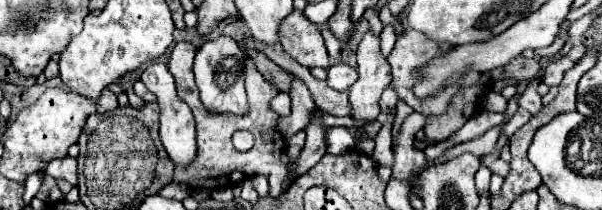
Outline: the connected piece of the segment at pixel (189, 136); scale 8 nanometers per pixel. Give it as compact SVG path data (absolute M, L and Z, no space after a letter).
M153 61L145 67L145 71L141 73L141 81L143 85L157 95L157 103L161 107L161 113L159 113L159 135L161 135L161 143L163 147L167 149L169 157L173 159L175 165L187 165L195 159L195 153L197 153L197 143L195 143L195 119L191 115L191 109L185 101L179 99L177 95L177 87L175 87L175 81L173 81L173 75L171 71L167 69L165 63L159 63L159 61Z

